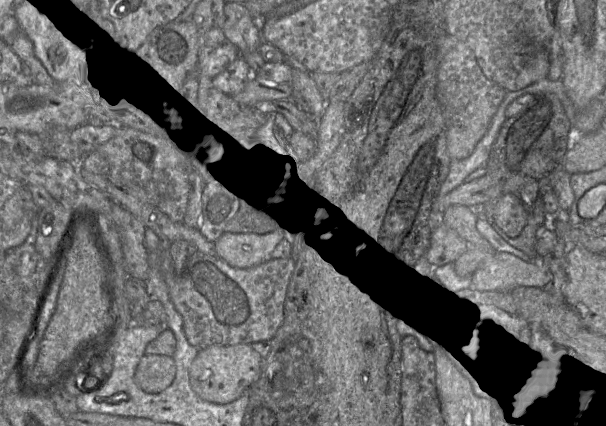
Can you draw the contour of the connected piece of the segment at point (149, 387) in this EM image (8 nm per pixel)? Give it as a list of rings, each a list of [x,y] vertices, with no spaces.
[[[144,354],[136,366],[134,382],[145,393],[158,394],[171,385],[175,374],[172,356]]]

